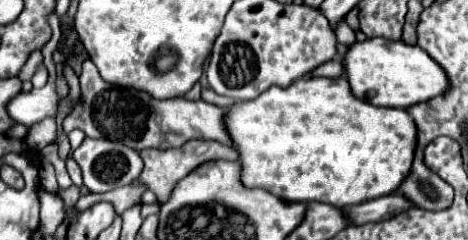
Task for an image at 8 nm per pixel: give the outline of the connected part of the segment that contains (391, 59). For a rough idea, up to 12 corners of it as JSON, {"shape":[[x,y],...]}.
{"shape":[[371,38],[347,50],[353,94],[411,108],[451,88],[421,46]]}

